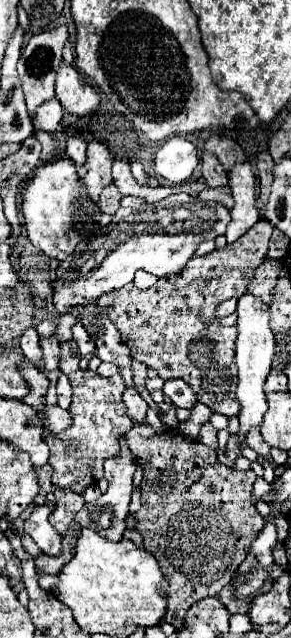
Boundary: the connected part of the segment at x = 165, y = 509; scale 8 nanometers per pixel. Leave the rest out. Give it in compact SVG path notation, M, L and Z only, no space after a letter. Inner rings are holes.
M133 423L127 443L143 469L143 507L135 513L143 547L153 557L171 561L183 573L191 569L191 577L199 577L199 581L233 577L251 551L255 535L263 529L263 517L251 503L255 473L251 469L227 469L217 461L211 447L187 441L177 429L155 433L149 423Z

